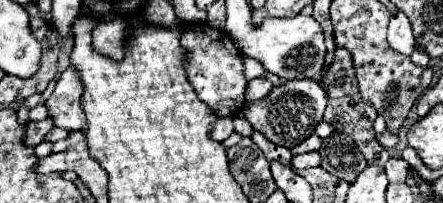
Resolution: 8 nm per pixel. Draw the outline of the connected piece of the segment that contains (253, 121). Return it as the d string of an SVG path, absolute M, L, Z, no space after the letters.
M294 79L294 81L286 81L280 87L274 87L264 99L248 103L248 107L244 107L244 117L250 121L250 125L256 131L264 133L272 143L292 149L314 133L316 125L322 121L326 103L328 103L326 91L320 87L318 81Z

